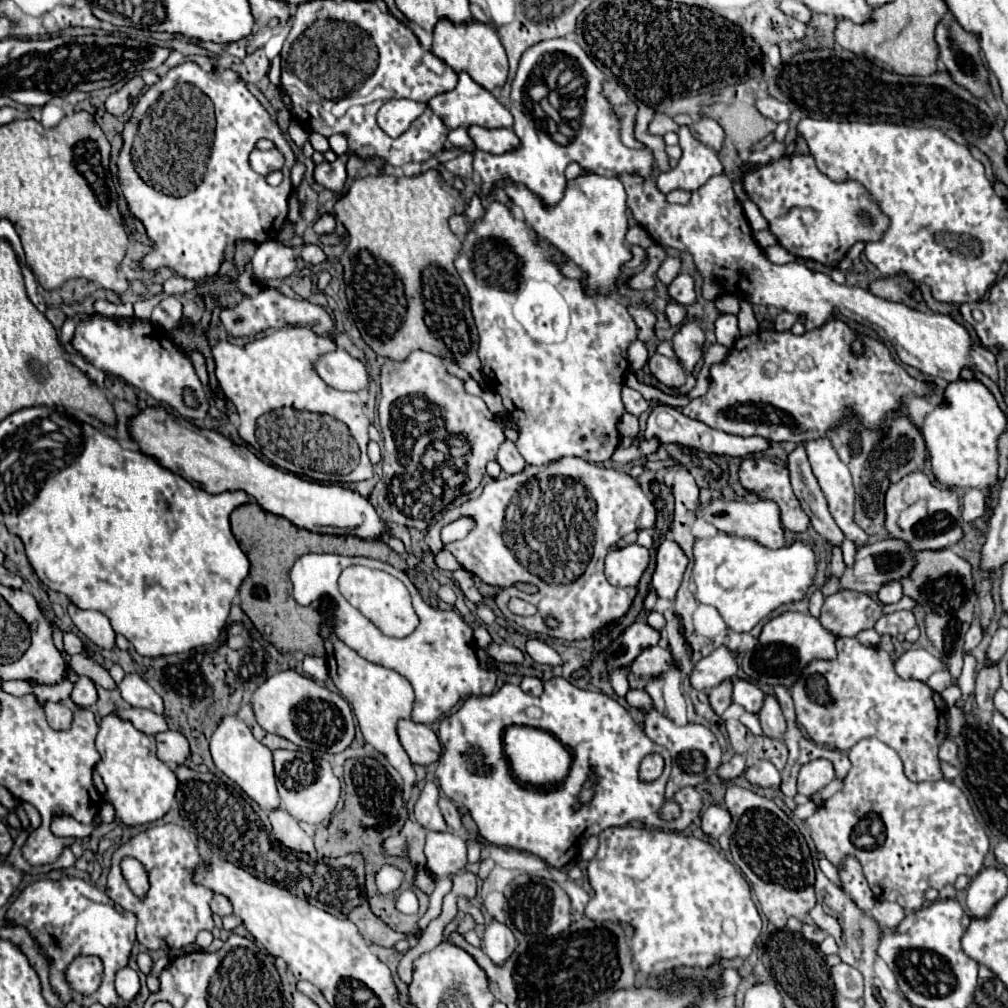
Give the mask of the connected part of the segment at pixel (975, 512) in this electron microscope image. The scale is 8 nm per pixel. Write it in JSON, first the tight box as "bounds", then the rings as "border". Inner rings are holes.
{"bounds":[962,488,984,522],"border":[[[976,488],[966,490],[964,498],[962,498],[962,518],[964,522],[972,522],[984,516],[984,496],[982,492],[978,492]]]}

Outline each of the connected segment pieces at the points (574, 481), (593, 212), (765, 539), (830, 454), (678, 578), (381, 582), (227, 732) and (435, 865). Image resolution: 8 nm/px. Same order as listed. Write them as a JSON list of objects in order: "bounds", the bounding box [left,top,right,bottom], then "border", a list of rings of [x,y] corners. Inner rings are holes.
[{"bounds":[426,458,646,640],"border":[[[562,458],[546,466],[528,466],[526,472],[518,476],[492,480],[484,486],[482,494],[476,500],[470,500],[462,506],[448,506],[440,514],[440,518],[428,528],[426,544],[432,552],[438,552],[438,548],[450,550],[462,564],[462,568],[474,572],[486,584],[502,586],[502,592],[496,596],[496,604],[508,620],[516,622],[528,632],[546,634],[562,640],[582,640],[592,636],[602,626],[622,618],[636,596],[634,588],[616,588],[606,580],[604,558],[612,546],[616,546],[626,534],[636,530],[636,522],[644,502],[646,496],[630,474],[598,466],[582,458]],[[464,516],[474,520],[474,528],[468,532],[468,536],[450,544],[442,544],[440,530],[448,522]],[[514,582],[530,582],[538,586],[538,592],[524,594],[514,588]],[[512,596],[534,604],[538,608],[538,616],[514,616],[508,610],[508,600]],[[546,618],[556,618],[558,628],[548,628]]]},{"bounds":[502,172,632,296],"border":[[[588,172],[576,180],[570,180],[564,198],[554,208],[544,208],[540,200],[522,184],[502,184],[510,200],[522,208],[528,226],[538,238],[552,244],[566,260],[574,262],[584,278],[584,292],[588,296],[610,296],[616,292],[616,284],[622,266],[632,258],[626,244],[626,192],[618,178],[604,178]]]},{"bounds":[698,500,786,548],"border":[[[712,500],[708,506],[700,508],[698,512],[708,524],[716,526],[718,532],[724,532],[730,536],[740,536],[740,538],[750,538],[766,548],[782,548],[782,544],[786,544],[784,534],[782,534],[784,528],[778,520],[778,506],[774,502],[768,502],[768,500],[758,500],[758,502]]]},{"bounds":[806,438,870,550],"border":[[[826,438],[806,442],[806,454],[808,454],[812,472],[814,472],[818,484],[822,488],[822,494],[824,494],[824,498],[828,502],[828,510],[830,510],[836,526],[844,532],[844,536],[848,540],[852,540],[856,544],[856,550],[862,548],[862,546],[866,546],[868,540],[870,540],[868,534],[858,524],[854,524],[854,486],[852,486],[850,470],[846,468],[846,464],[842,464],[842,460],[838,458],[838,454],[834,452],[834,446]]]},{"bounds":[652,540,688,600],"border":[[[664,540],[658,548],[658,564],[652,576],[652,588],[660,598],[674,600],[682,582],[682,574],[688,566],[688,558],[674,540]]]},{"bounds":[338,566,418,638],"border":[[[350,566],[350,568],[342,570],[342,574],[338,578],[338,588],[340,588],[342,596],[354,608],[358,608],[386,636],[404,638],[406,634],[414,632],[414,628],[418,626],[418,616],[410,604],[410,594],[408,594],[406,586],[398,578],[394,578],[382,570],[372,570],[366,566]]]},{"bounds":[210,716,280,812],"border":[[[224,716],[224,720],[216,728],[216,732],[212,734],[210,752],[212,752],[216,768],[222,770],[230,780],[234,780],[260,808],[264,808],[266,812],[280,808],[272,752],[252,736],[250,728],[246,724],[242,724],[242,720],[238,720],[236,716]]]},{"bounds":[424,832,466,878],"border":[[[428,832],[424,854],[428,872],[436,878],[452,876],[466,866],[466,840],[452,832]]]}]

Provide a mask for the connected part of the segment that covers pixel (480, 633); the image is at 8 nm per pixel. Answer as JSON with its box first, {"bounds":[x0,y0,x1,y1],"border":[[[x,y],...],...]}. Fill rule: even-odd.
{"bounds":[474,628,492,648],"border":[[[476,628],[474,630],[474,644],[478,646],[478,648],[488,648],[490,646],[490,642],[492,642],[492,638],[490,638],[490,634],[488,634],[488,630],[486,628]]]}

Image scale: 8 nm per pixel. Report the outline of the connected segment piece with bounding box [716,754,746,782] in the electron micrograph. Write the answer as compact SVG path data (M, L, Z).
M736 754L730 762L722 764L722 766L716 770L716 774L718 774L724 782L728 782L728 780L734 780L736 776L740 776L740 774L744 772L744 768L746 768L746 758L740 756L740 754Z

